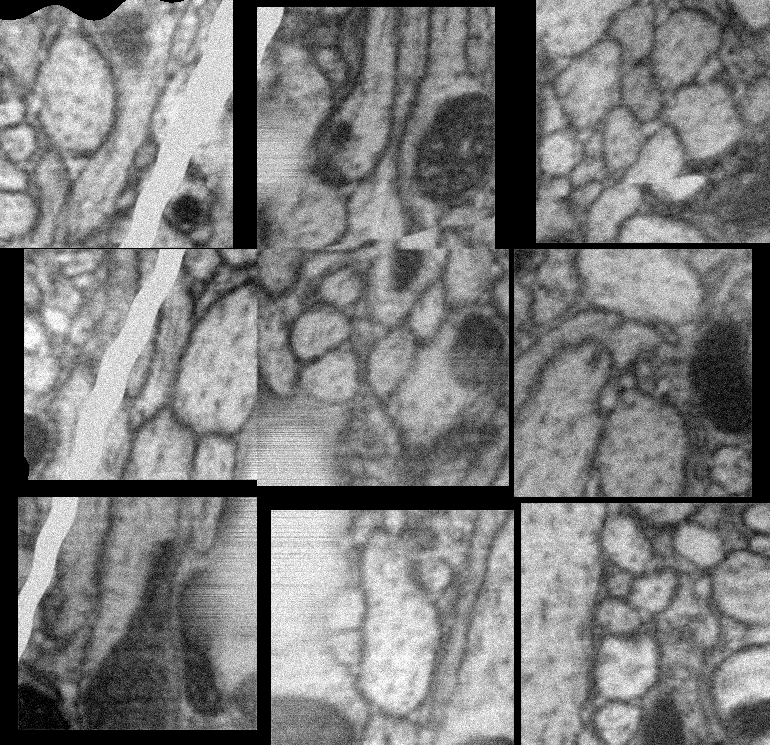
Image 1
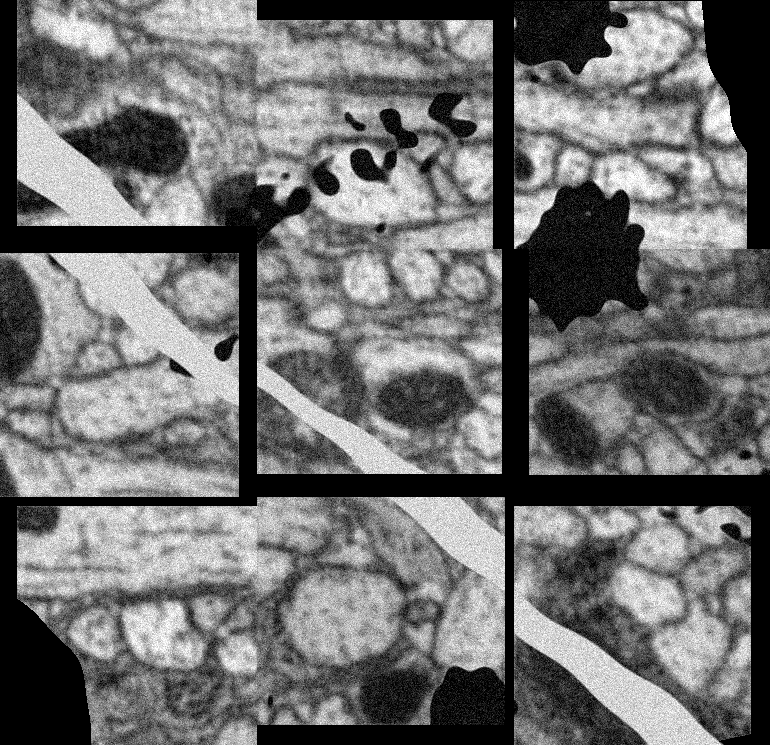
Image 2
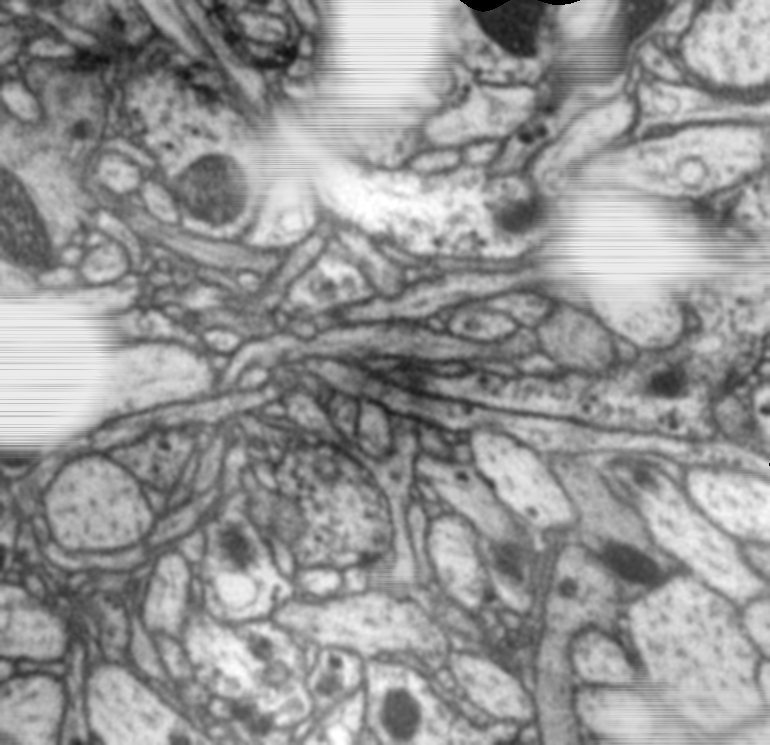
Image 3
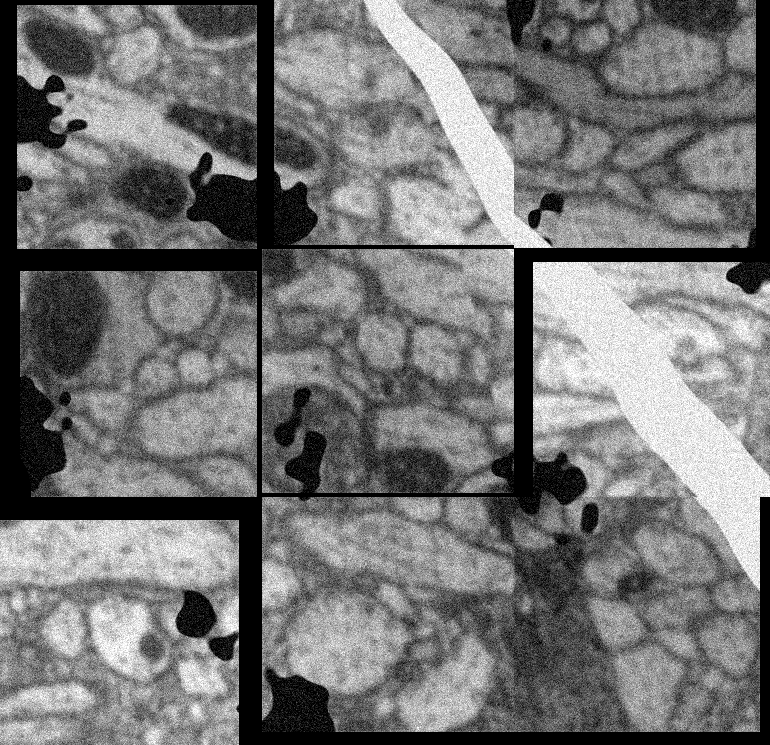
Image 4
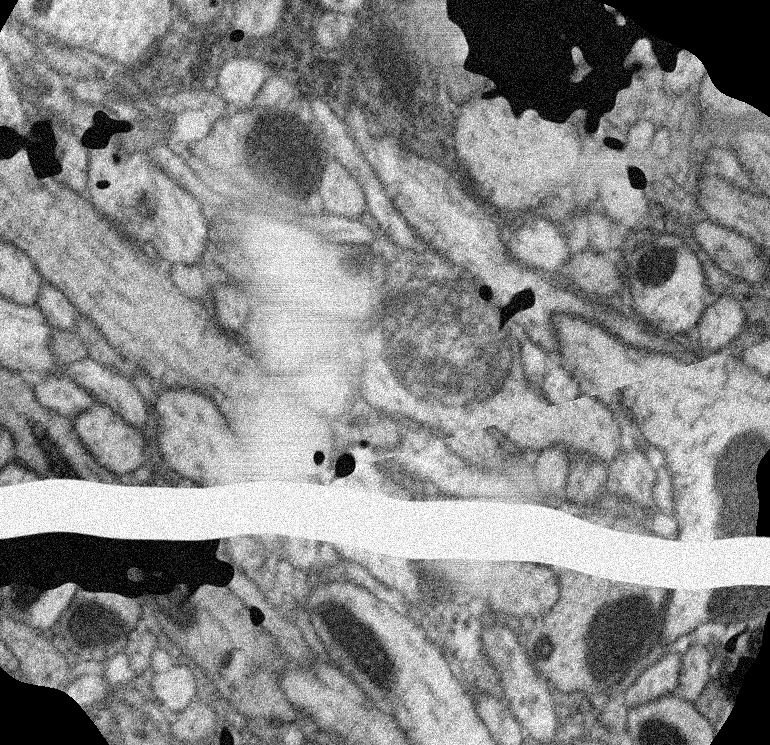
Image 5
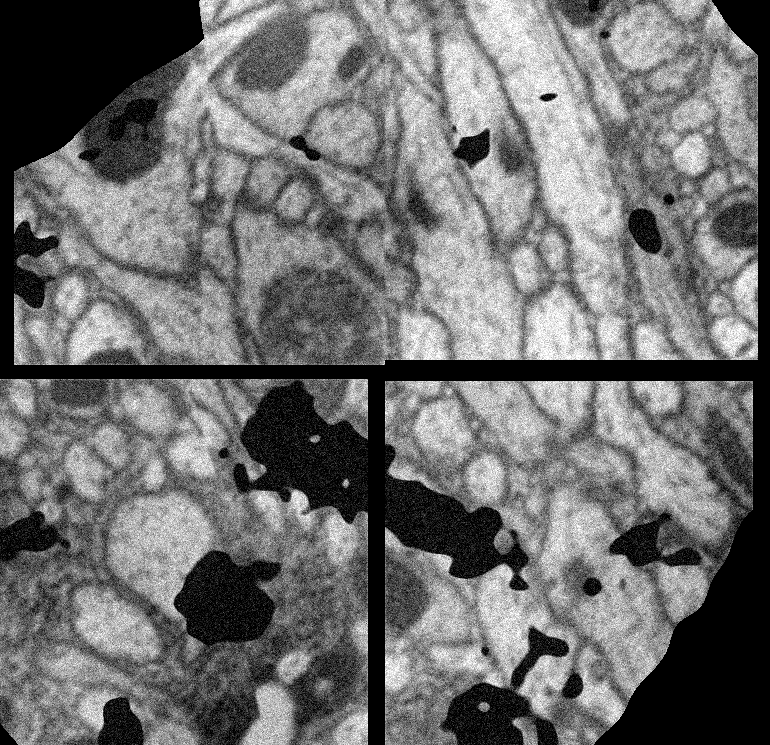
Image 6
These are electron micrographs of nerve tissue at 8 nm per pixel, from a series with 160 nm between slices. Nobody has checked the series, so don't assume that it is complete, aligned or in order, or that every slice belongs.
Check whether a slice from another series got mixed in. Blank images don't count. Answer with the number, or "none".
3

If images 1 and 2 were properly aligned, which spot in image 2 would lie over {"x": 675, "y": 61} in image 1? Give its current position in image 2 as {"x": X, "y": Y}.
{"x": 732, "y": 588}

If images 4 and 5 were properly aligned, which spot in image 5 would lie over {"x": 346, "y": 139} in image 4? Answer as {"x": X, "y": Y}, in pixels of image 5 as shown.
{"x": 311, "y": 634}

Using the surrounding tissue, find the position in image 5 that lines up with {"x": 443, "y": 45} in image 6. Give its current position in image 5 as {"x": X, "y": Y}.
{"x": 435, "y": 685}

